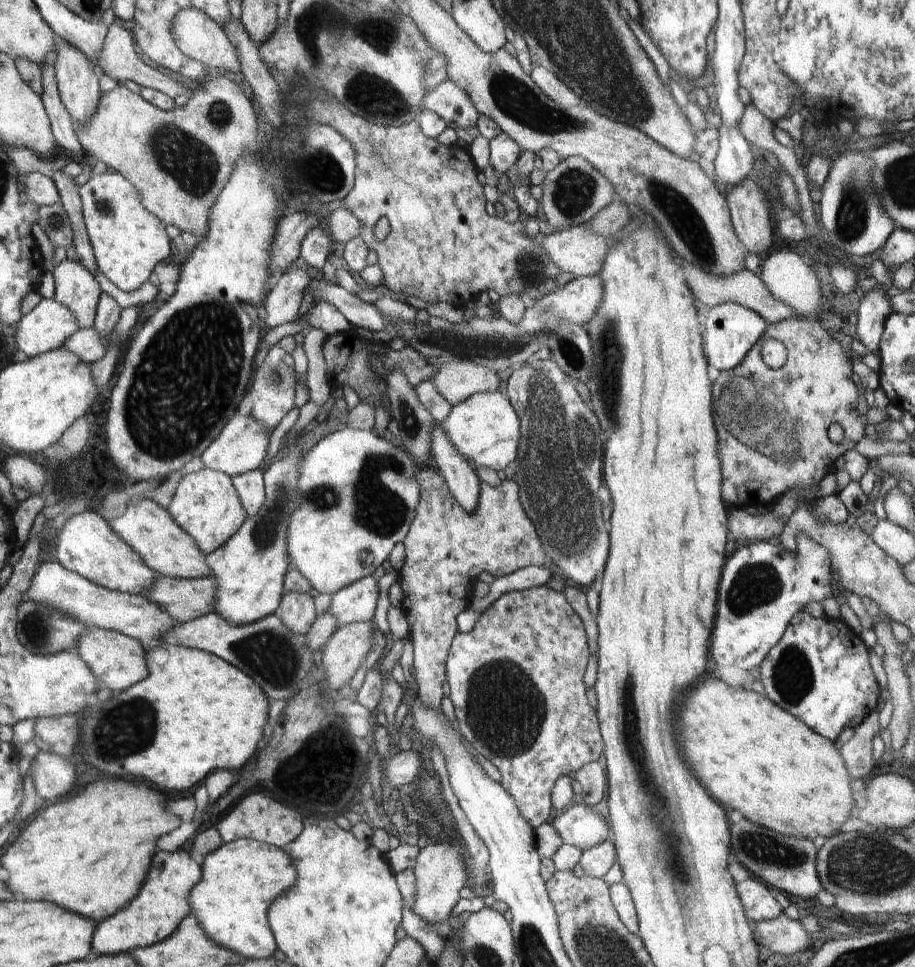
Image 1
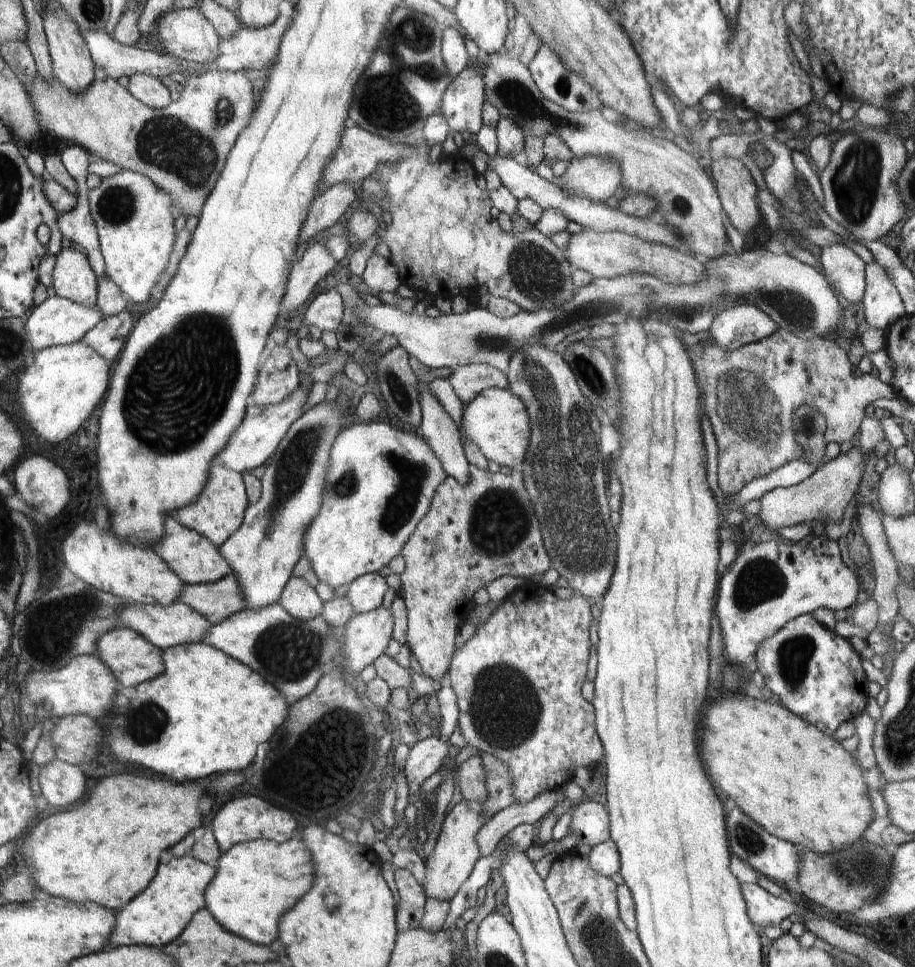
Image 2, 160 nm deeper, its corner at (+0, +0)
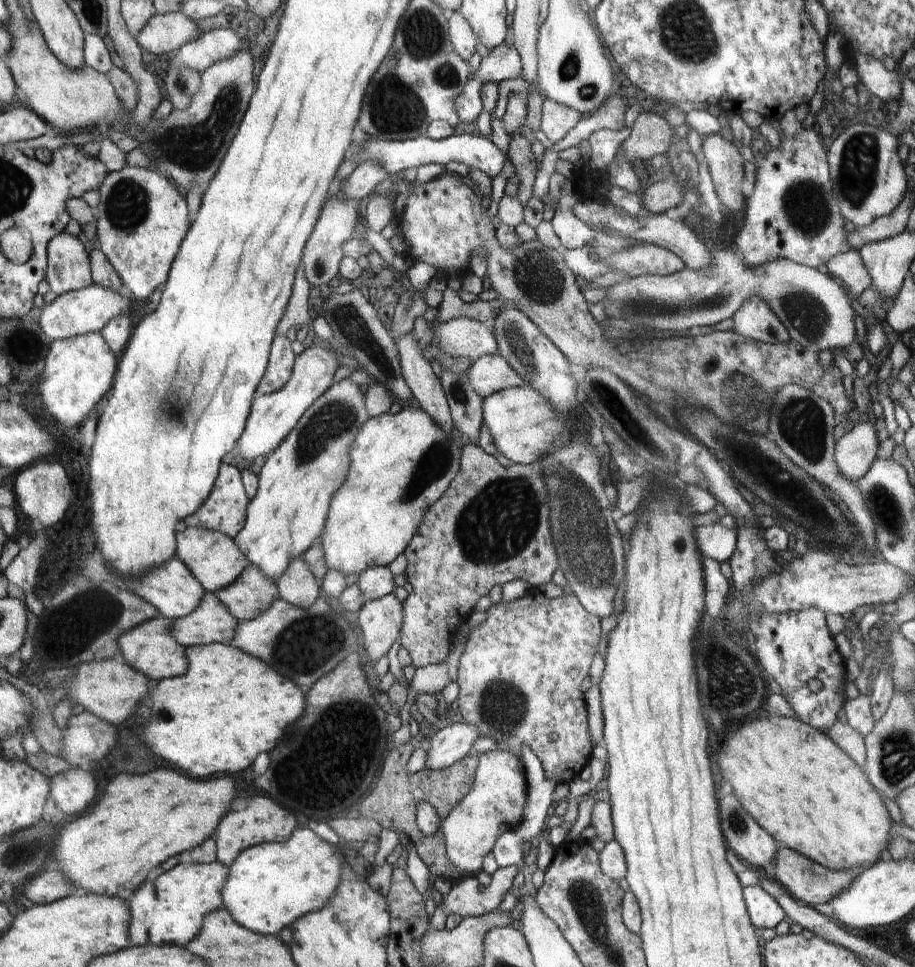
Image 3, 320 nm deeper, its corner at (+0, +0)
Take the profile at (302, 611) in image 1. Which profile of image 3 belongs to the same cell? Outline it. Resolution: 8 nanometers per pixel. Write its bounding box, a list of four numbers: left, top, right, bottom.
[275,558,320,610]

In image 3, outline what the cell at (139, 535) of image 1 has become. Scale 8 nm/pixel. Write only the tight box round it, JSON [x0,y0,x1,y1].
[175,526,250,593]

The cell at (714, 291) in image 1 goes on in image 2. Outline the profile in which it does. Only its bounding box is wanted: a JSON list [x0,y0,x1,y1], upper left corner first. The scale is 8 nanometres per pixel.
[563,228,706,285]

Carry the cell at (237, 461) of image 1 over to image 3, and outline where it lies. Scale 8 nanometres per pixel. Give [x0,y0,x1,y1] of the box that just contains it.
[235,346,339,461]

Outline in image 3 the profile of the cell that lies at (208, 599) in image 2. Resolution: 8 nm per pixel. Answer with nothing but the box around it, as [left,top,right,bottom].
[214,565,279,623]

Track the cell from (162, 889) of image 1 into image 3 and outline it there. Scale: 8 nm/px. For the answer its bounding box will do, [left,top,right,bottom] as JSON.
[128,861,228,946]

